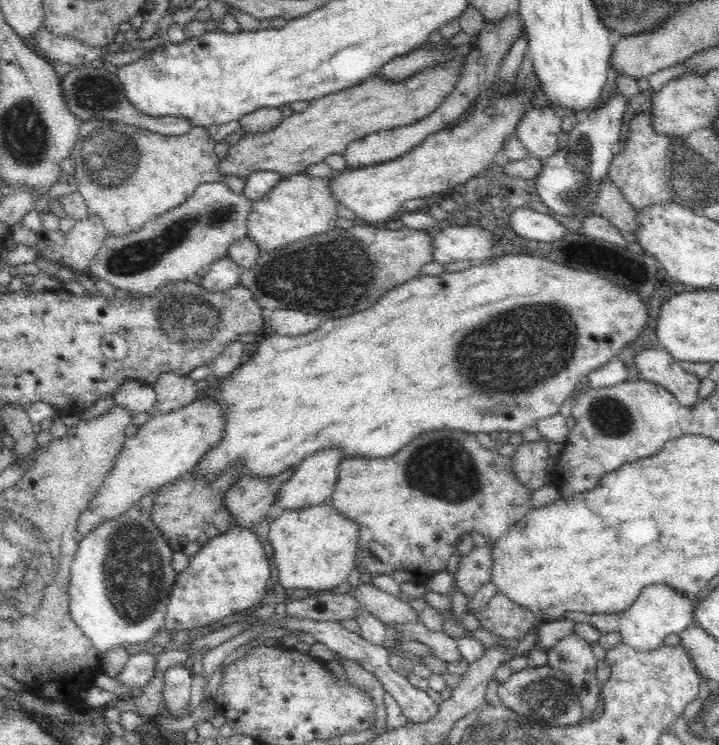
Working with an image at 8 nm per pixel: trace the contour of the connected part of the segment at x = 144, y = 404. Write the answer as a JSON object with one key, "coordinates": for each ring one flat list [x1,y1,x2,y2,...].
{"coordinates":[[131,378,114,395,114,403,124,407,133,416,140,412,154,414,157,408,157,397,152,387]]}

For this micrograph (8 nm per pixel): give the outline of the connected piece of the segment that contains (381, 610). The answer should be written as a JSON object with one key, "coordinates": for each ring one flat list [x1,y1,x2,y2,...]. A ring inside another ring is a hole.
{"coordinates":[[361,582,351,594,364,609,370,611,386,626,420,621,416,611,408,603,399,599,398,596,390,595,388,592,380,590,372,583]]}

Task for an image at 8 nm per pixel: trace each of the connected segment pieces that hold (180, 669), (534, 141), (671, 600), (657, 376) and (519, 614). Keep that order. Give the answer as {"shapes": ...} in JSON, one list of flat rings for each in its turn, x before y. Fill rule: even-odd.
{"shapes":[[[185,663,170,665,163,677,163,700,168,712,175,718,186,716,185,707,191,696,191,669,187,669]],[[532,106,518,122,514,134,528,149,530,156,546,160,560,149,557,140,563,131,561,122,556,109]],[[648,585,636,600,619,614,621,643,638,651,656,650,664,645,666,636,677,635,693,623,697,600,691,599,670,585]],[[660,346,640,352,634,359,640,379,666,388,682,407,694,407,702,400,698,396,701,380,685,372,677,362]],[[497,592,474,616,481,628,487,628,492,635,521,642,529,629,534,629,540,620,532,611,510,601,504,593]]]}

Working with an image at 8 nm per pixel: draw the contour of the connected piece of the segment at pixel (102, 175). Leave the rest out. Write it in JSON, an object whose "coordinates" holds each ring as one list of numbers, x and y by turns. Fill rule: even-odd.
{"coordinates":[[93,118,82,121,78,132,78,141,71,152,71,158,76,161,77,190,84,197,88,214,102,218,110,235,122,236,137,231,152,217,181,205,197,186,221,178,221,170,218,170,221,159,216,155,216,142,210,138,206,127,193,126,190,132,178,136,163,135,122,121]]}

